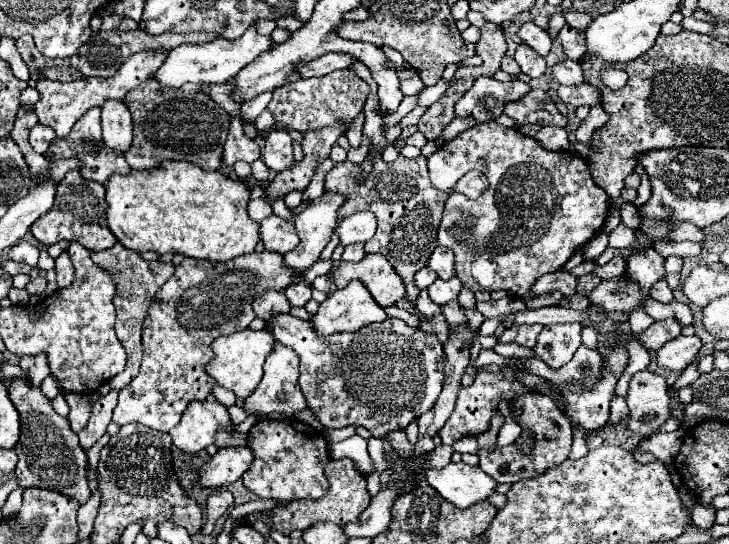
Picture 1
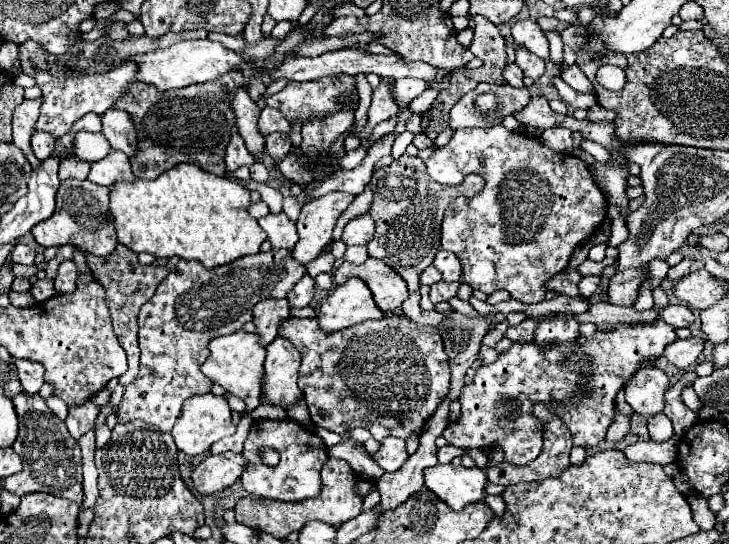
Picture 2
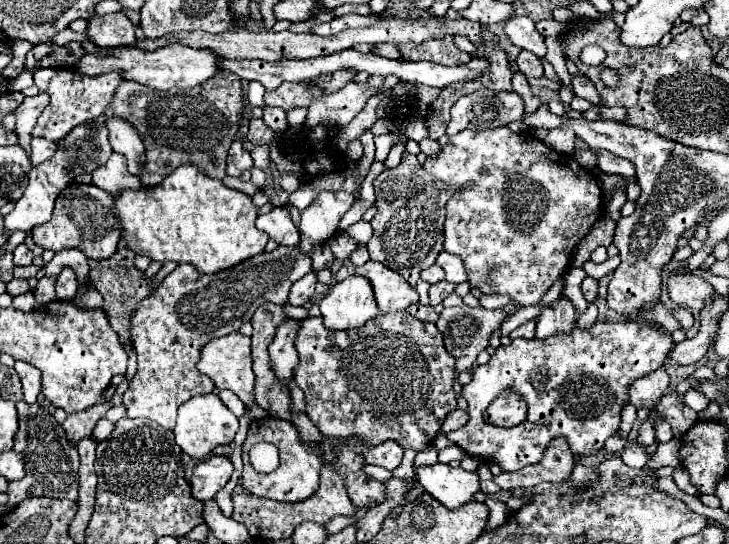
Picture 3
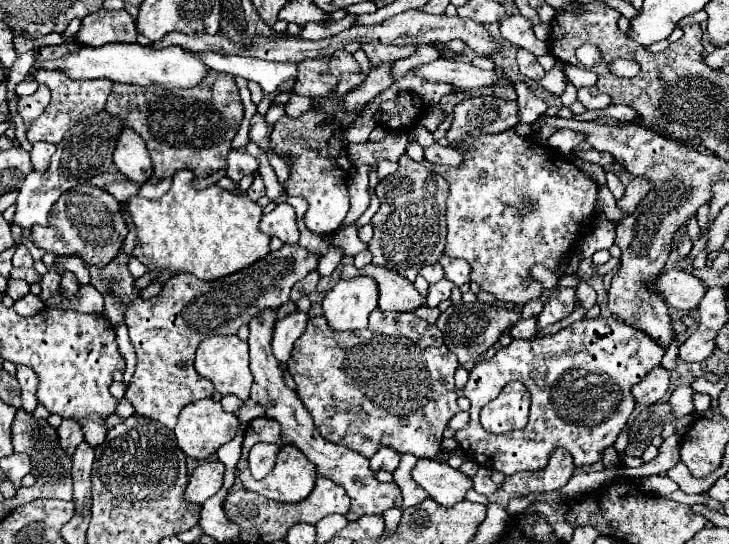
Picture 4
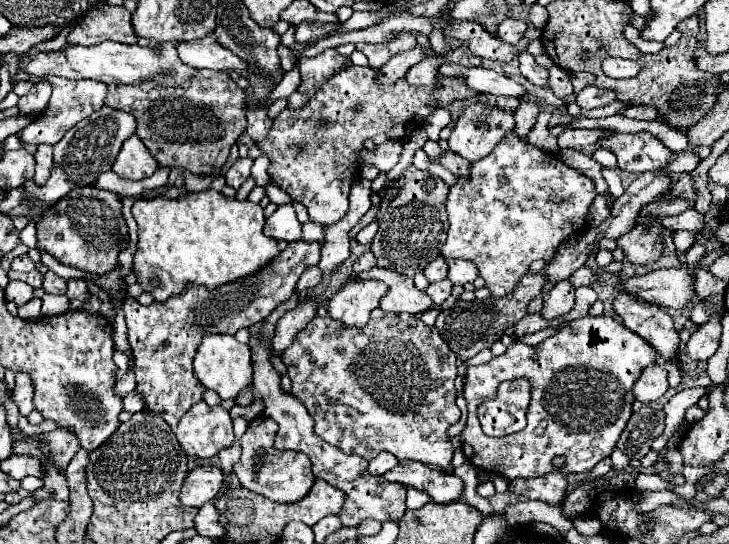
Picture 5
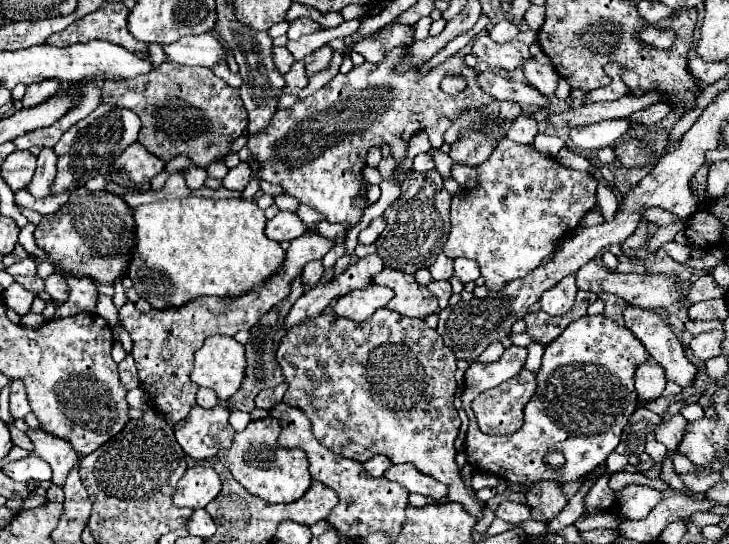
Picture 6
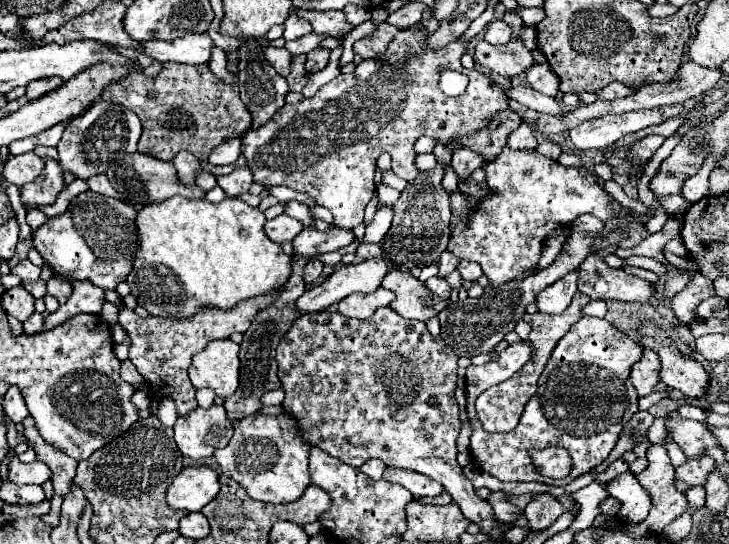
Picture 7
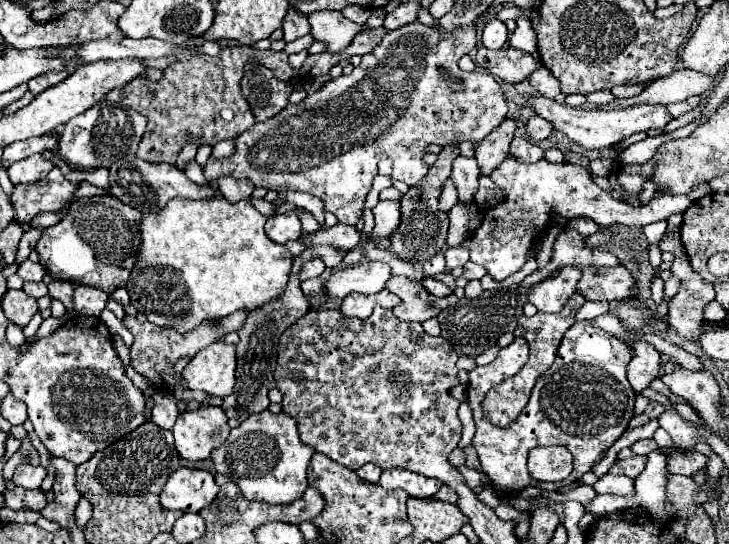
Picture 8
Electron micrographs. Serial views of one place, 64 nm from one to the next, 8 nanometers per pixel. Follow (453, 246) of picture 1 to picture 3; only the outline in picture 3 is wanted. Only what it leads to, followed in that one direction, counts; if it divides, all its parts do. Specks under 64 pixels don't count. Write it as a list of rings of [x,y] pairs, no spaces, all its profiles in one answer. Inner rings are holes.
[[[496,128],[496,130],[480,130],[480,132],[458,132],[456,136],[452,136],[448,140],[448,144],[442,148],[442,152],[436,158],[428,158],[424,168],[434,174],[438,180],[444,180],[446,184],[456,184],[460,186],[460,190],[452,196],[452,200],[448,200],[446,204],[446,224],[444,224],[444,250],[450,254],[456,254],[464,260],[466,264],[466,272],[468,272],[468,282],[470,286],[478,288],[482,294],[506,294],[510,296],[512,302],[520,304],[520,306],[530,306],[530,304],[538,304],[540,298],[544,296],[544,292],[550,288],[550,284],[560,278],[560,274],[566,272],[568,264],[570,264],[570,254],[574,250],[574,246],[578,246],[578,242],[590,232],[590,228],[598,222],[598,218],[602,216],[602,190],[598,186],[598,182],[594,180],[594,176],[582,168],[572,156],[568,154],[558,154],[556,150],[548,148],[544,142],[540,142],[538,138],[524,138],[522,134],[512,132],[510,128]]]

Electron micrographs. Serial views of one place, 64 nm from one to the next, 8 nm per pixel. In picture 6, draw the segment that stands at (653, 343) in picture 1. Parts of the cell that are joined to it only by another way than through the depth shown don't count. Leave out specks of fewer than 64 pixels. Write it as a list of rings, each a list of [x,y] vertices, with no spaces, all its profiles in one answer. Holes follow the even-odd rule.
[[[582,316],[544,350],[542,366],[536,376],[538,392],[525,406],[522,428],[508,436],[488,436],[480,432],[472,412],[472,400],[480,392],[516,376],[524,368],[526,356],[526,348],[512,344],[498,362],[472,362],[466,370],[462,406],[470,418],[464,450],[468,462],[472,468],[492,472],[498,478],[506,474],[506,482],[534,484],[540,480],[554,480],[566,484],[582,478],[606,462],[610,452],[618,446],[620,432],[630,414],[638,408],[632,374],[636,372],[636,364],[642,364],[648,358],[648,352],[628,328],[618,326],[614,320],[606,316]],[[552,450],[566,456],[566,466],[562,470],[550,470],[544,464],[542,456]]]

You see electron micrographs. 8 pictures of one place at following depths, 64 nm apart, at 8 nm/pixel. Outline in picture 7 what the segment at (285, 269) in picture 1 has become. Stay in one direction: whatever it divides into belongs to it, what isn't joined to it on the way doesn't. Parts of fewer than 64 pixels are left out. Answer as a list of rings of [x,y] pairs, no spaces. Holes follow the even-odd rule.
[[[328,226],[324,232],[316,228],[306,228],[302,230],[294,244],[294,256],[316,256],[322,252],[334,252],[338,248],[344,248],[356,240],[352,230],[340,228],[340,226]],[[270,292],[268,296],[258,296],[246,302],[236,304],[236,308],[228,312],[214,312],[214,308],[206,308],[204,312],[196,314],[192,320],[160,320],[160,318],[136,318],[136,314],[128,308],[120,312],[120,326],[128,332],[132,338],[130,356],[128,360],[136,366],[136,370],[144,376],[144,380],[152,386],[152,392],[158,396],[170,396],[176,406],[178,414],[186,416],[190,410],[198,406],[196,402],[196,388],[192,388],[188,380],[188,364],[192,362],[192,356],[206,348],[210,340],[228,338],[234,332],[244,332],[248,328],[252,314],[258,312],[258,308],[264,308],[264,304],[270,304],[276,300],[278,292]]]

